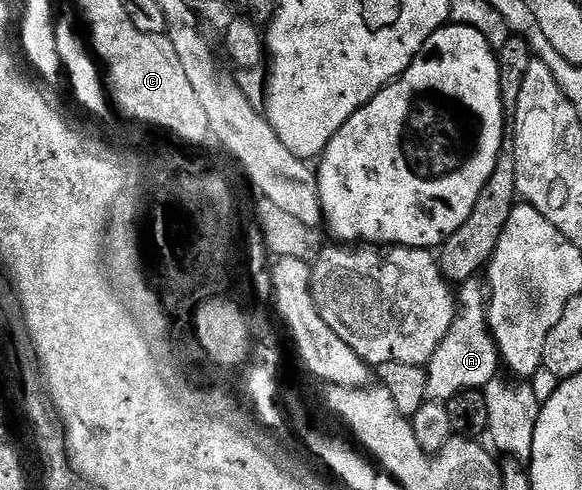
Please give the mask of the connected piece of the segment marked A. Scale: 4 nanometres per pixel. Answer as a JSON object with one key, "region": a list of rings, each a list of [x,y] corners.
{"region":[[[470,277],[459,284],[456,293],[456,312],[452,327],[433,352],[426,366],[428,377],[427,400],[447,402],[452,396],[469,389],[483,389],[493,378],[499,376],[501,357],[486,322],[488,295],[485,282]]]}

